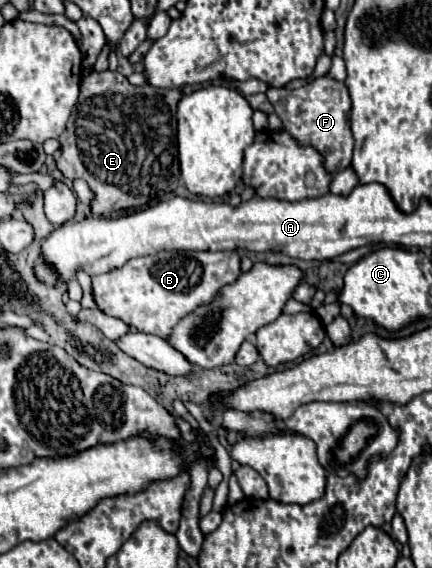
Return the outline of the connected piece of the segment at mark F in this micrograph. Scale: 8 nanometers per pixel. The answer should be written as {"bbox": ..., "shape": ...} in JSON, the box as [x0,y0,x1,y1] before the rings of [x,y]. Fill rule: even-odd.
{"bbox":[266,76,354,174],"shape":[[[318,76],[306,82],[300,88],[268,88],[266,96],[270,104],[274,106],[274,112],[282,120],[282,126],[300,142],[300,144],[310,144],[318,148],[326,156],[326,170],[336,174],[346,168],[350,168],[350,158],[354,150],[354,138],[350,134],[350,96],[346,90],[344,82],[338,82],[334,78]]]}

